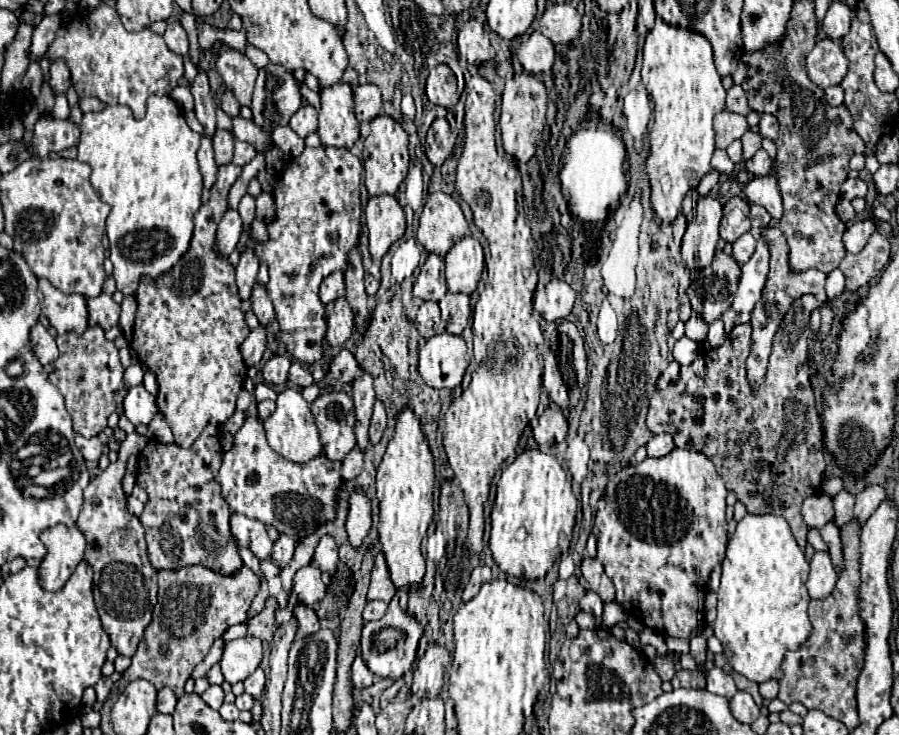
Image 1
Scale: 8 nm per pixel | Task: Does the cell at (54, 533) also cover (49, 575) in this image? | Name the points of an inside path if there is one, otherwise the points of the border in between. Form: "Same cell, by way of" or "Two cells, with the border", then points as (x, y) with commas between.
Same cell, by way of (58, 554)

